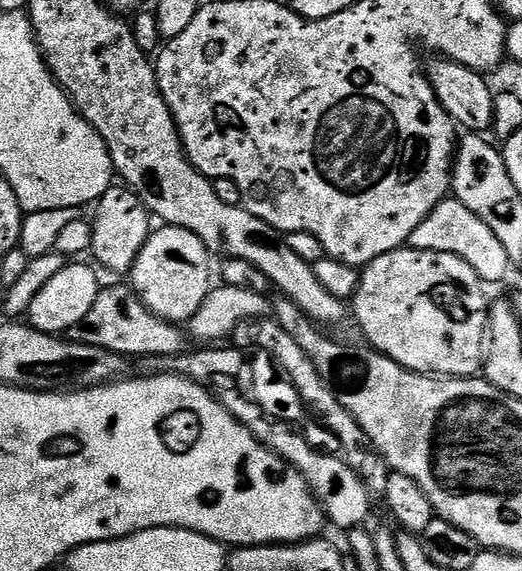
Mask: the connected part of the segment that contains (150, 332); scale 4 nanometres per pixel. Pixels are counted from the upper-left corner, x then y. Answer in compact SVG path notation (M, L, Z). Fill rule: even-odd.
M127 285L104 286L97 301L93 301L93 309L89 309L89 313L85 313L85 317L81 317L73 329L73 337L79 343L97 345L128 357L182 355L189 347L184 328L154 315Z

